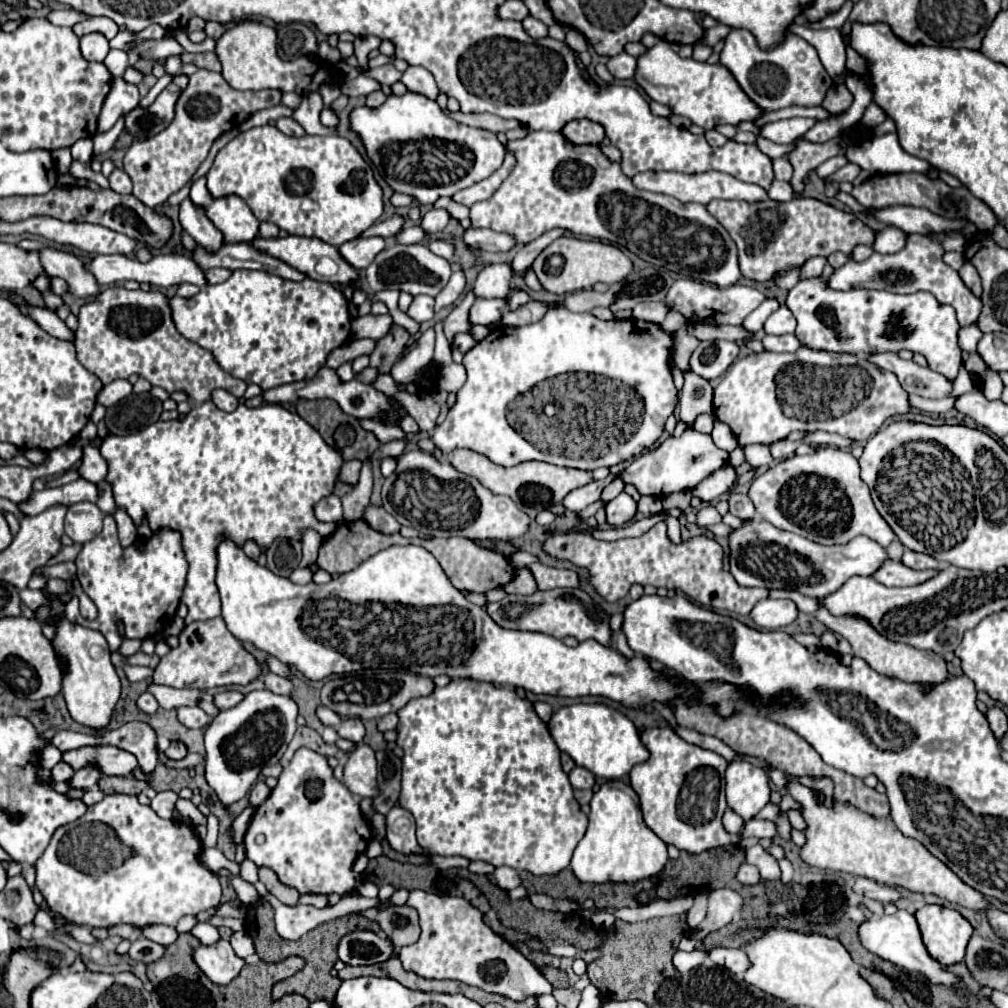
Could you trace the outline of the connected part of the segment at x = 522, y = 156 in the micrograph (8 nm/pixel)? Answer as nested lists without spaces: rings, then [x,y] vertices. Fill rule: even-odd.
[[[529,132],[525,138],[507,140],[507,152],[513,152],[517,158],[515,170],[507,176],[501,188],[483,202],[471,206],[471,222],[475,228],[491,228],[495,232],[507,232],[515,238],[515,242],[527,244],[541,236],[543,232],[561,226],[575,234],[589,236],[595,240],[607,240],[615,246],[625,246],[641,260],[663,266],[671,272],[689,276],[693,280],[705,280],[717,284],[719,288],[731,286],[741,278],[741,270],[737,264],[735,242],[727,234],[727,230],[707,212],[703,204],[683,204],[667,194],[655,194],[637,190],[621,172],[617,162],[611,162],[599,146],[571,144],[561,132]]]

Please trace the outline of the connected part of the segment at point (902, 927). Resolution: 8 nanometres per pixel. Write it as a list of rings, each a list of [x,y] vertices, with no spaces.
[[[897,910],[897,912],[891,914],[891,916],[883,914],[883,916],[879,916],[879,918],[869,918],[869,920],[865,920],[865,922],[859,924],[857,934],[859,934],[859,942],[861,942],[869,952],[877,954],[879,958],[889,960],[889,962],[893,962],[893,964],[897,964],[897,966],[901,966],[901,968],[911,970],[911,972],[919,972],[919,974],[927,976],[933,984],[947,984],[947,986],[953,986],[953,988],[963,990],[963,982],[961,982],[955,974],[947,972],[945,966],[941,966],[939,962],[935,962],[935,960],[927,954],[925,946],[921,944],[921,934],[919,934],[917,920],[915,920],[915,916],[909,914],[907,910]]]

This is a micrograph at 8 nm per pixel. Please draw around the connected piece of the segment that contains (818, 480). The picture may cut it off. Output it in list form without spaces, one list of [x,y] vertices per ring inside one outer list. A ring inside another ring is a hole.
[[[817,446],[813,454],[805,454],[805,456],[791,456],[775,466],[771,466],[765,474],[757,476],[751,482],[749,488],[749,498],[755,506],[755,512],[765,518],[767,522],[771,522],[775,528],[779,530],[789,530],[795,532],[807,540],[813,540],[817,544],[823,546],[835,546],[835,544],[847,544],[849,540],[853,540],[855,536],[867,536],[871,540],[875,540],[877,544],[881,544],[883,548],[887,548],[897,536],[895,532],[889,528],[889,524],[883,520],[883,516],[877,512],[869,488],[867,484],[861,480],[859,476],[859,462],[851,456],[851,452],[841,450],[841,448],[823,448]]]

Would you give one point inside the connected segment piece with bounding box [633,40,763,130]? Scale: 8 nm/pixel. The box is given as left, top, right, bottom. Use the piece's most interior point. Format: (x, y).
(708, 95)

